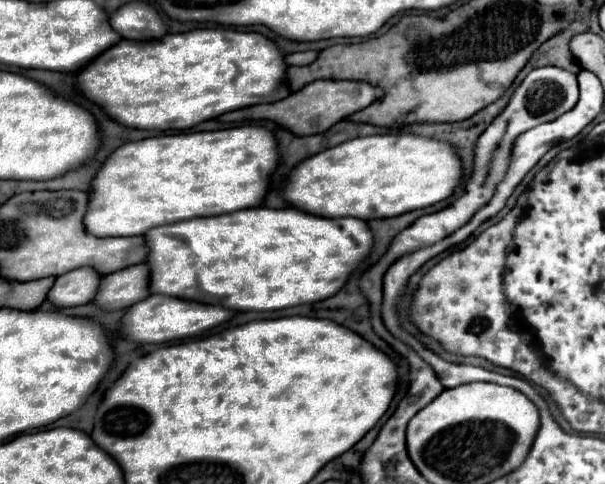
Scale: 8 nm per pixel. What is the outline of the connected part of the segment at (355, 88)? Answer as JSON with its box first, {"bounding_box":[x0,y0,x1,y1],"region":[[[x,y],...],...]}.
{"bounding_box":[217,81,383,135],"region":[[[313,81],[309,85],[305,85],[303,89],[287,95],[281,101],[275,103],[267,103],[267,105],[253,105],[253,107],[245,107],[227,115],[217,117],[217,121],[229,121],[229,123],[239,123],[239,121],[273,121],[277,125],[281,125],[283,129],[291,131],[293,135],[317,135],[317,133],[325,133],[331,125],[343,121],[345,117],[369,107],[375,99],[379,99],[379,95],[383,95],[383,91],[379,91],[377,87],[371,87],[369,83],[355,83],[355,81]]]}

